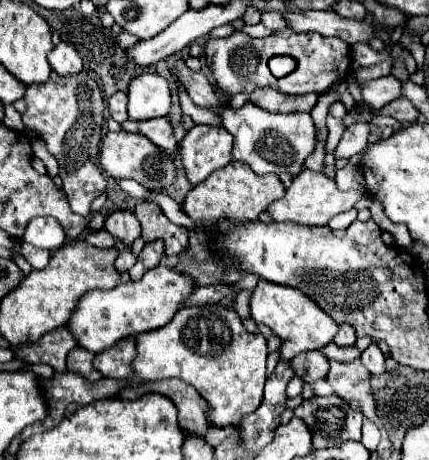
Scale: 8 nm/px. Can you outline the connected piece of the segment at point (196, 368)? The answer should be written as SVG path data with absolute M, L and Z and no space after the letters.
M223 305L183 307L167 327L141 333L135 341L137 357L131 363L133 371L143 381L177 377L193 385L209 401L209 417L215 427L237 425L261 405L263 385L267 381L267 343L263 335L245 331L237 311Z

